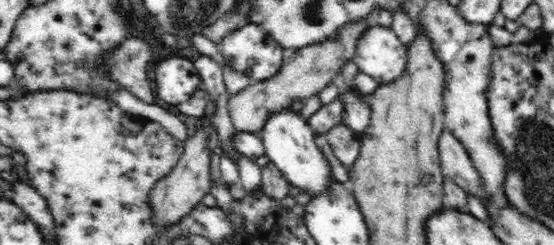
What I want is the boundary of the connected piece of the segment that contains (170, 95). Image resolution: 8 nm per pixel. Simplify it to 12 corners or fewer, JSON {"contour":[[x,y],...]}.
{"contour":[[166,53],[155,67],[156,95],[188,101],[200,87],[192,59]]}

